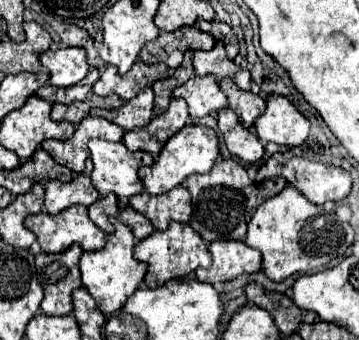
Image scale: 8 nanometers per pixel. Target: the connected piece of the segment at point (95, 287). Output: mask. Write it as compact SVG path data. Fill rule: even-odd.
M112 217L114 233L108 235L106 245L98 251L84 251L80 257L80 273L82 273L82 283L98 303L100 311L104 315L110 315L118 311L124 301L142 285L144 275L146 275L146 265L142 261L136 261L132 257L132 247L134 247L134 235L132 231L122 225L116 217Z

